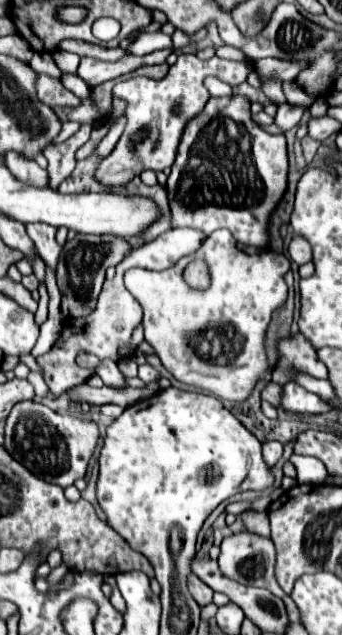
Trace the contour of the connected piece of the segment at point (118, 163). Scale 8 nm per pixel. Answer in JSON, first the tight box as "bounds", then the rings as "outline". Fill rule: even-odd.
{"bounds":[95,55,249,187],"outline":[[[179,55],[177,63],[169,69],[169,73],[161,81],[149,77],[131,77],[127,81],[119,81],[113,87],[113,97],[123,99],[127,103],[125,107],[127,123],[113,153],[99,163],[95,171],[95,181],[103,187],[125,187],[127,183],[131,183],[133,177],[141,175],[141,171],[145,169],[163,171],[165,167],[171,167],[185,125],[203,111],[205,103],[211,97],[203,83],[205,77],[213,75],[221,81],[227,81],[231,87],[235,87],[247,79],[247,73],[249,67],[239,61],[227,61],[219,57],[201,61],[195,55]],[[177,103],[183,107],[181,115],[171,113],[173,105]]]}

